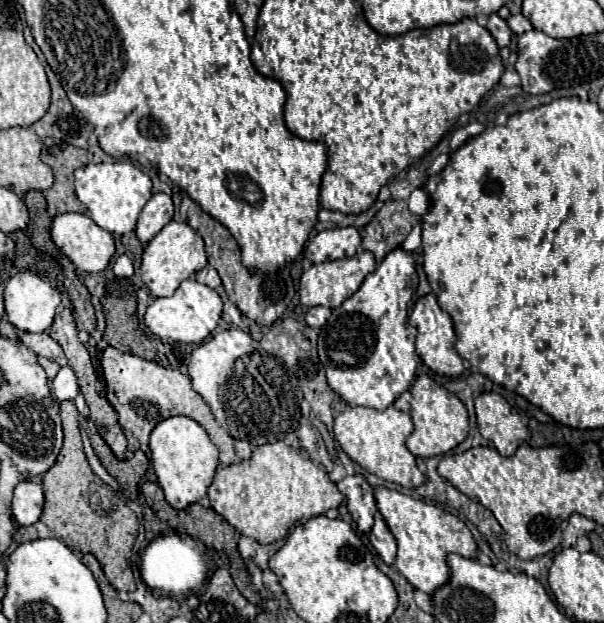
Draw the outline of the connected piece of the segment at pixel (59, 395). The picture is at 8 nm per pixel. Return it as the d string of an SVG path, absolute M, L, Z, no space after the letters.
M60 367L58 375L52 379L52 393L58 401L72 401L78 395L78 381L72 367Z

